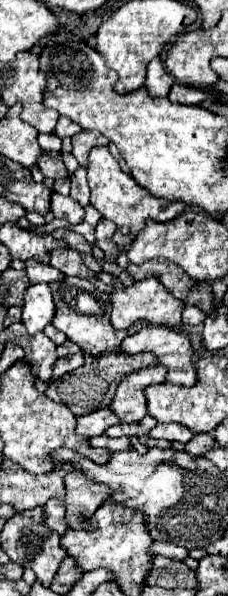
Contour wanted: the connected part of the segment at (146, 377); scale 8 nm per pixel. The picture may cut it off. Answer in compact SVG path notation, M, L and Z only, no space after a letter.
M153 366L149 370L131 374L117 388L117 394L111 402L113 412L121 418L121 422L127 422L127 424L139 422L147 414L145 388L151 384L163 384L163 382L165 382L163 366Z

